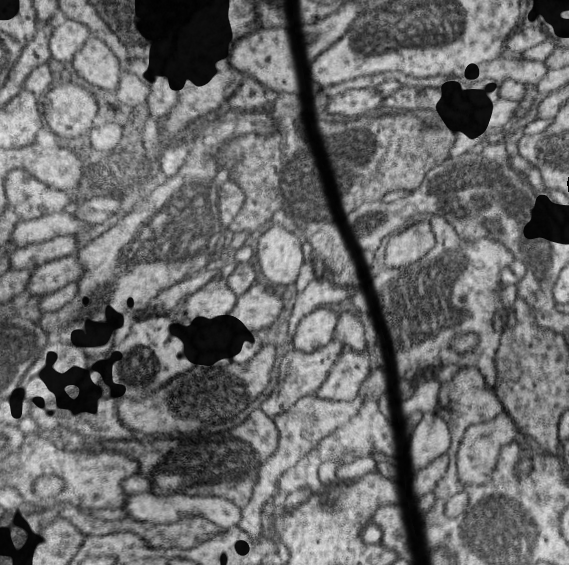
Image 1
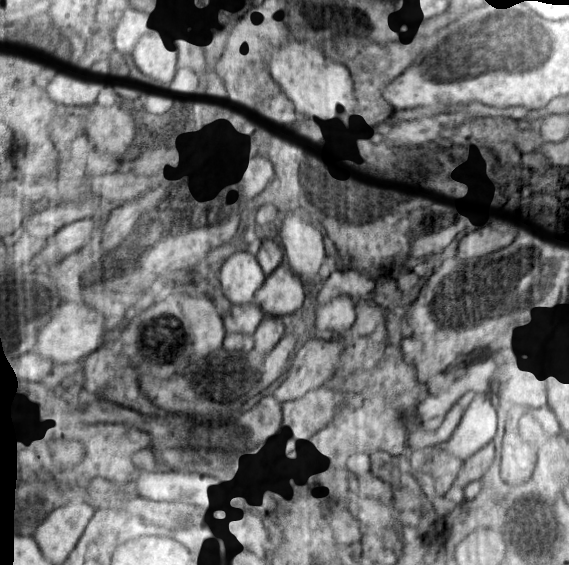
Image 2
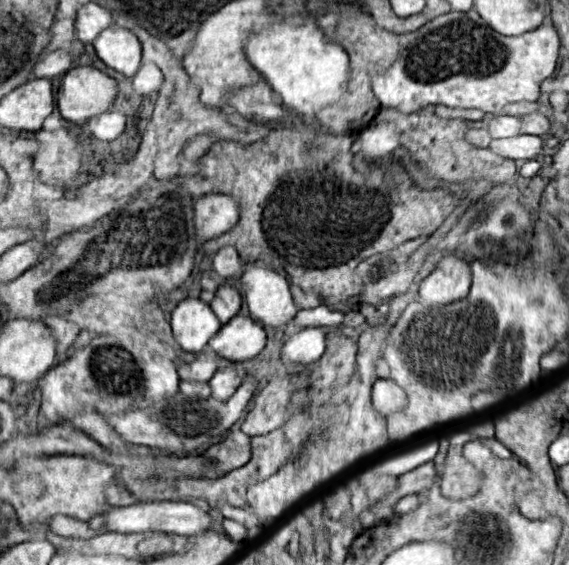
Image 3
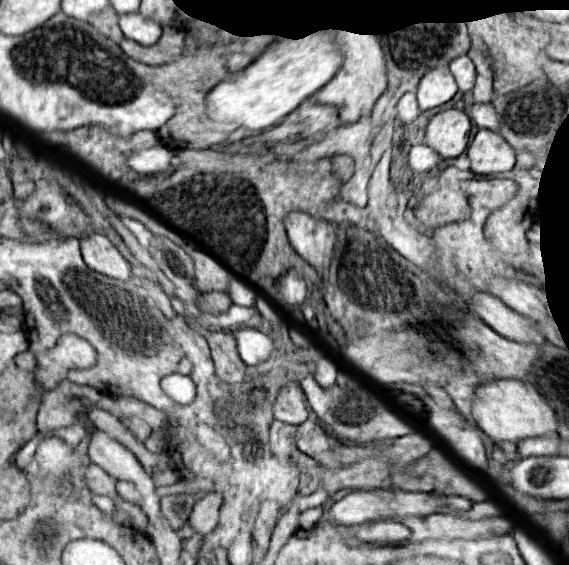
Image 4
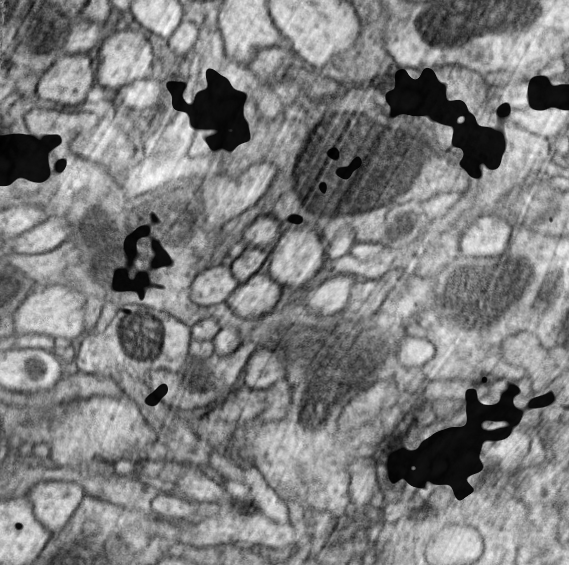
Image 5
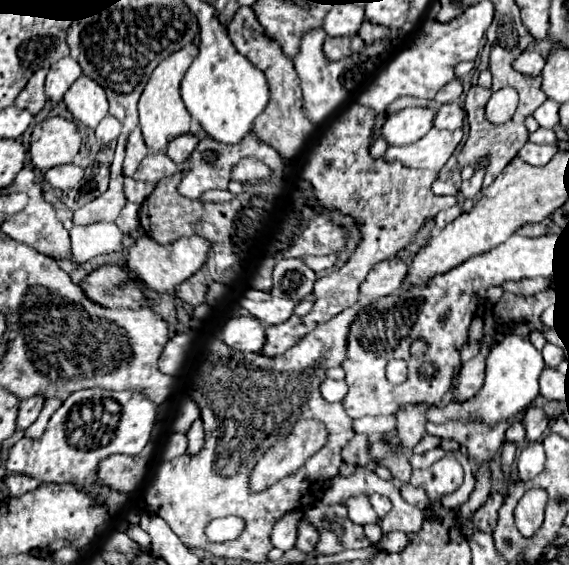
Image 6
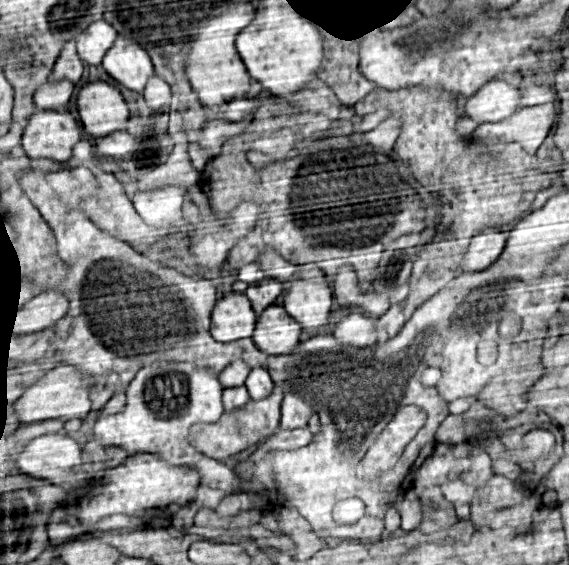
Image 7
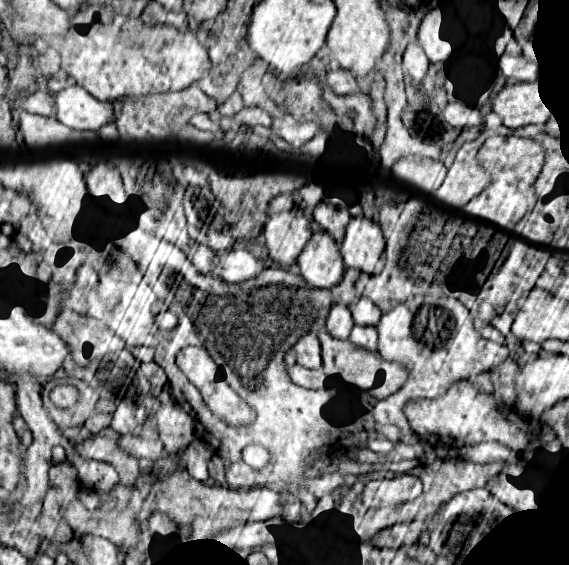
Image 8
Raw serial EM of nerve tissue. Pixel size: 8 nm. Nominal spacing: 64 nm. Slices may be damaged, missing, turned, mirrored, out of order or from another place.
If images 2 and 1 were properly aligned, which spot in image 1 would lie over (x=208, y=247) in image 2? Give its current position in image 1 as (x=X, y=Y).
(x=177, y=281)

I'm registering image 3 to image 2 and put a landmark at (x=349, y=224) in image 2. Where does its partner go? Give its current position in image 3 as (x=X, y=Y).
(x=314, y=268)

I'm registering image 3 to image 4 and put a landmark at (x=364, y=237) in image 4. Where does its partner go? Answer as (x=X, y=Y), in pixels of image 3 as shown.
(x=148, y=205)

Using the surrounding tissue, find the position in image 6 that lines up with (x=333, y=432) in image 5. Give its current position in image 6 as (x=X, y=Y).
(x=249, y=481)

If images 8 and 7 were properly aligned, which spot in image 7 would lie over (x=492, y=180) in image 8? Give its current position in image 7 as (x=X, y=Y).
(x=89, y=219)

